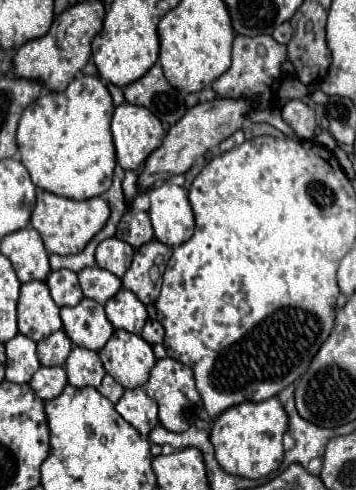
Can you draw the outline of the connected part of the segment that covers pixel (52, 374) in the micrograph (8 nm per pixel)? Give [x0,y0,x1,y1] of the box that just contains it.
[30,366,68,400]

